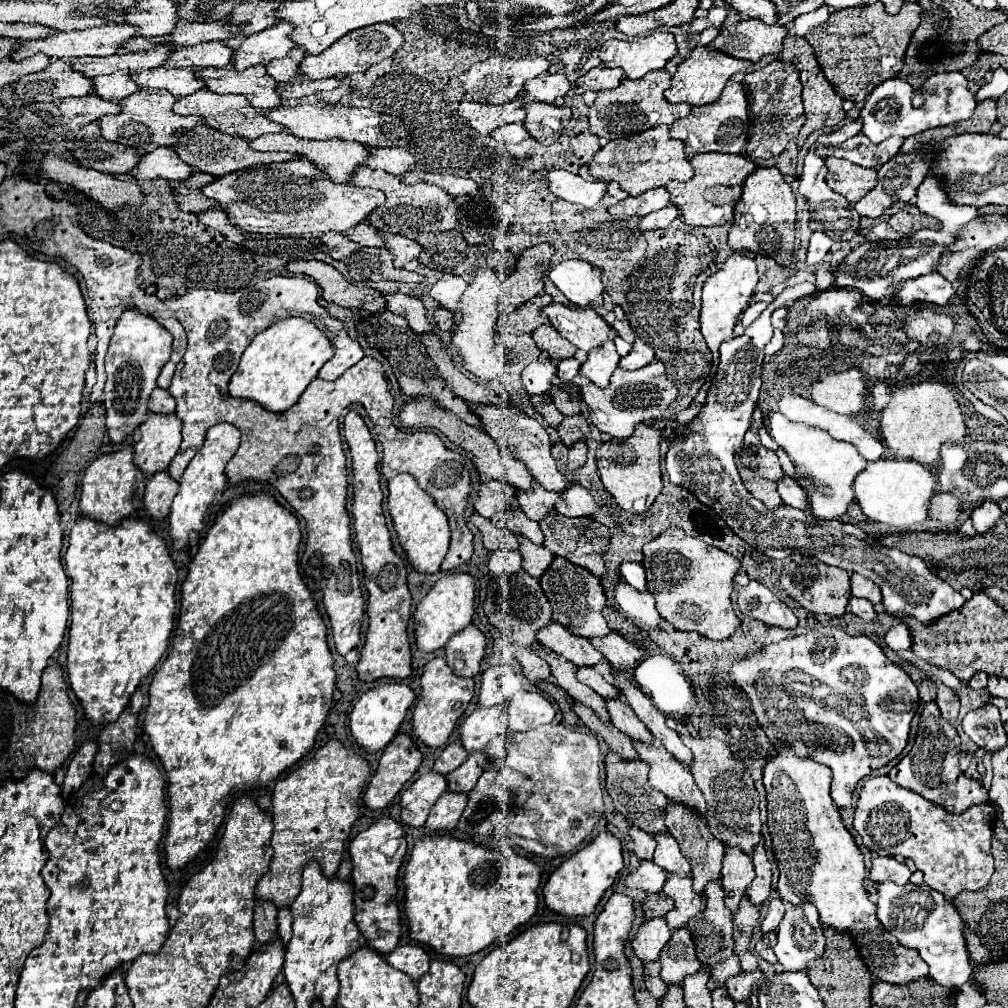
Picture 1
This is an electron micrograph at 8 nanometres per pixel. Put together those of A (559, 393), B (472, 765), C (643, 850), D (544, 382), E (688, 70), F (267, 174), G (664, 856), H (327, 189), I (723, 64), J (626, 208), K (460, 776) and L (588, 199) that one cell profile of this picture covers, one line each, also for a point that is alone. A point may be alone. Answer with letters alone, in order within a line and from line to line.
A
B K
C
D
E I
F H
G
J
L

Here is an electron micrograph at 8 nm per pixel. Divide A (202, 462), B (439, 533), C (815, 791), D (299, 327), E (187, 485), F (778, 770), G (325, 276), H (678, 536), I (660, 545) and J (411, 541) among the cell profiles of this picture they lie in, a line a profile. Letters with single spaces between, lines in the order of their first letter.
A E
B J
C F
D
G
H I

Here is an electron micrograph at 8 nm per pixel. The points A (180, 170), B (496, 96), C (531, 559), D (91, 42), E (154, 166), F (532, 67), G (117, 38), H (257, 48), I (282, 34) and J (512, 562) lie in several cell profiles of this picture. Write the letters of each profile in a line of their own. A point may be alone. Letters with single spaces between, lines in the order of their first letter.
A E
B F
C
D G
H I
J

